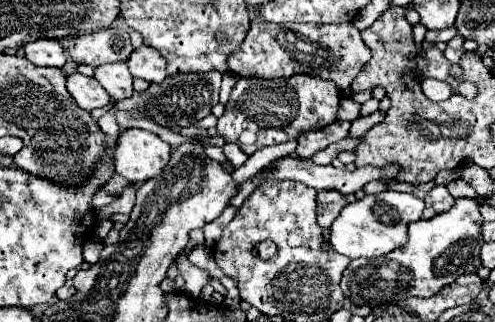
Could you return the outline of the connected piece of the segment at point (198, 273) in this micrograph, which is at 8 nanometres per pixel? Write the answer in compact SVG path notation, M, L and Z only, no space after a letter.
M180 255L180 257L176 259L176 265L178 265L178 269L180 269L180 275L182 275L184 281L186 281L184 293L194 299L194 295L202 293L204 285L210 283L210 275L206 273L206 269L192 265L184 255Z

